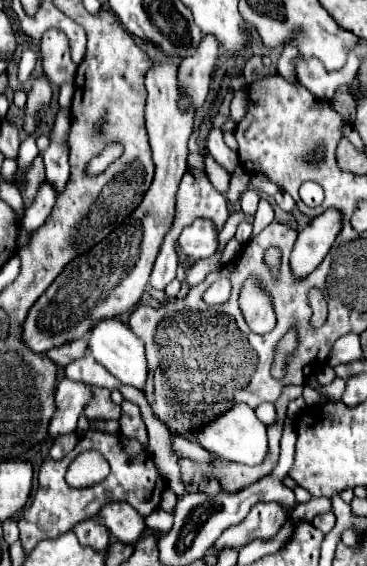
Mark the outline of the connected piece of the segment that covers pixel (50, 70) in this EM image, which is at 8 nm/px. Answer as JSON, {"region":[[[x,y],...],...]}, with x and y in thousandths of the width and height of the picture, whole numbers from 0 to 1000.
{"region":[[[131,53],[114,64],[114,120],[120,131],[136,138],[142,148],[169,152],[169,148],[196,148],[202,131],[207,131],[207,113],[191,102],[191,78],[180,60],[163,53]]]}

